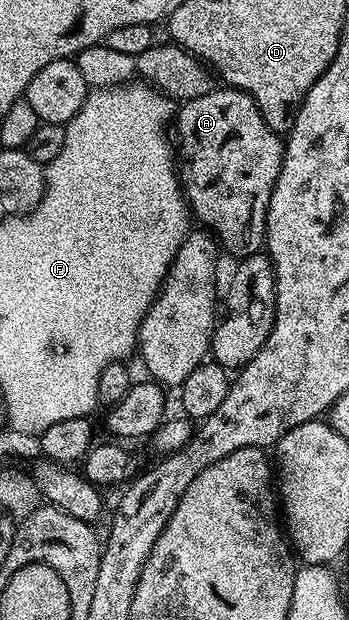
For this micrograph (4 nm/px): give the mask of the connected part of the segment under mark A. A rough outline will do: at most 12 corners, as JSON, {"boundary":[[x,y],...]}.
{"boundary":[[251,94],[175,113],[192,216],[233,259],[262,252],[285,147]]}

